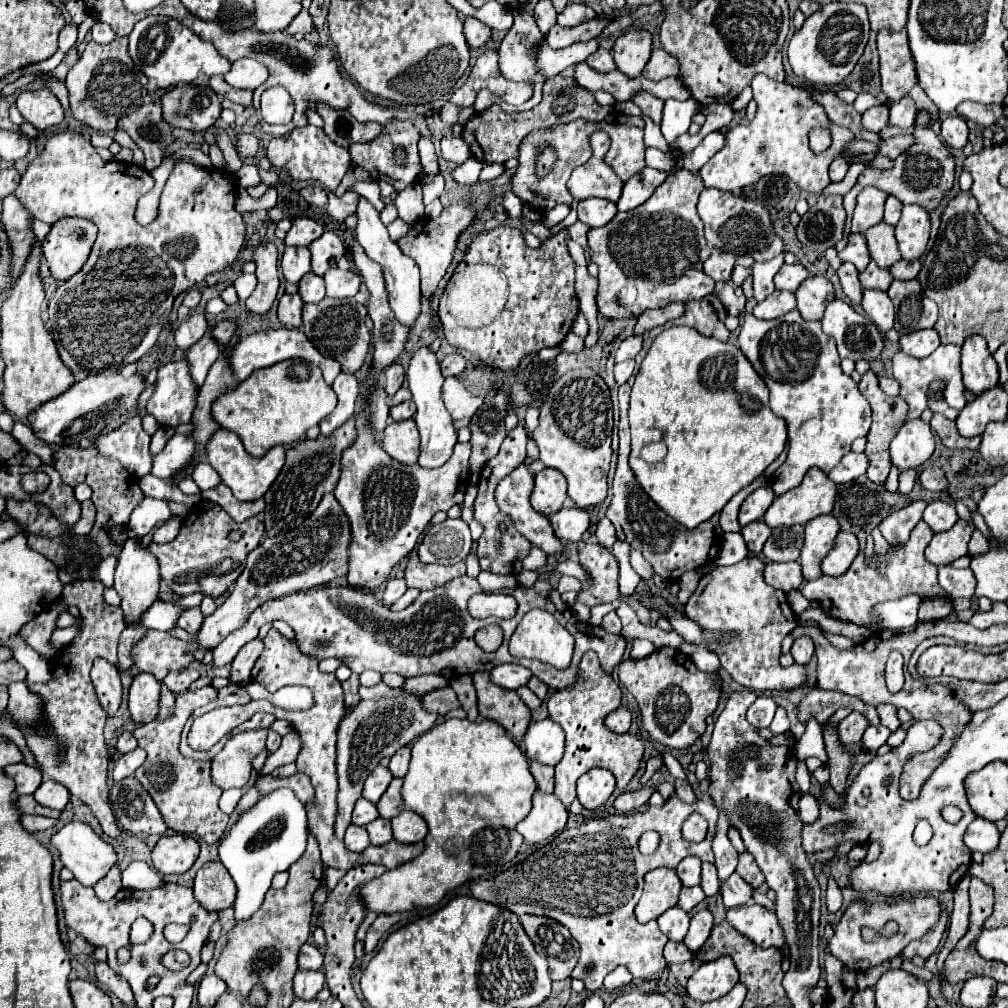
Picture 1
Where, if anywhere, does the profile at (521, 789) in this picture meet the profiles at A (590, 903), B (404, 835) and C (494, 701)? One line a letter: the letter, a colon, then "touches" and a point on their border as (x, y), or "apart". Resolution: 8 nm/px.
A: touches (490, 876)
B: touches (421, 818)
C: touches (500, 725)

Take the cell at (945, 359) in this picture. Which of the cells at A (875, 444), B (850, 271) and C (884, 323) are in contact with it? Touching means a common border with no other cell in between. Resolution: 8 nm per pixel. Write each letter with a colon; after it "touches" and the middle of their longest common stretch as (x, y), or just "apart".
A: touches (907, 406)
B: apart
C: apart

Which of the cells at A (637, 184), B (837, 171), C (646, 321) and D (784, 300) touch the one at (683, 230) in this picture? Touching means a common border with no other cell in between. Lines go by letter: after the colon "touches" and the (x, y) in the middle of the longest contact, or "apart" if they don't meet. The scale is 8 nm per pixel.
A: touches (646, 200)
B: apart
C: touches (659, 307)
D: apart

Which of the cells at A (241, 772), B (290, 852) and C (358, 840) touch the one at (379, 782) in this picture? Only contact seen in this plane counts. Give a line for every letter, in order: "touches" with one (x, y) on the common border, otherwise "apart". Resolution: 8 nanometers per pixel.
A: apart
B: apart
C: apart

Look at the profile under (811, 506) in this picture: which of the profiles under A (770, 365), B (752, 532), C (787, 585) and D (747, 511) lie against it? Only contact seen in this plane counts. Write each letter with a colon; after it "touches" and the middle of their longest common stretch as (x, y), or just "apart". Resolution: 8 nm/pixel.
A: touches (802, 479)
B: touches (765, 523)
C: apart
D: touches (767, 507)

